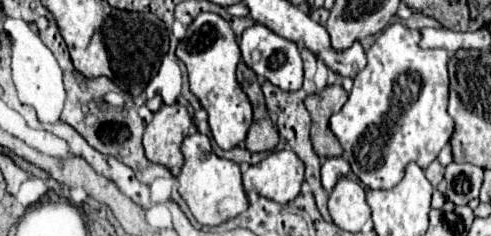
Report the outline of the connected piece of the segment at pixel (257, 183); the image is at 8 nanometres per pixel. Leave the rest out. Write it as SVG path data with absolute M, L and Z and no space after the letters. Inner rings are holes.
M293 150L271 152L265 160L243 172L243 186L247 192L257 192L279 204L287 204L299 194L303 170L305 166Z

